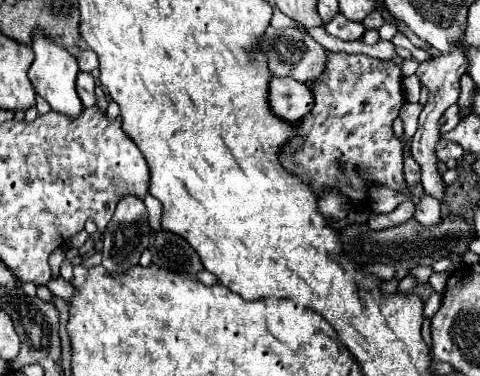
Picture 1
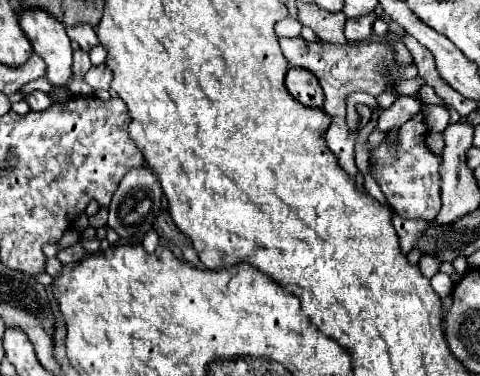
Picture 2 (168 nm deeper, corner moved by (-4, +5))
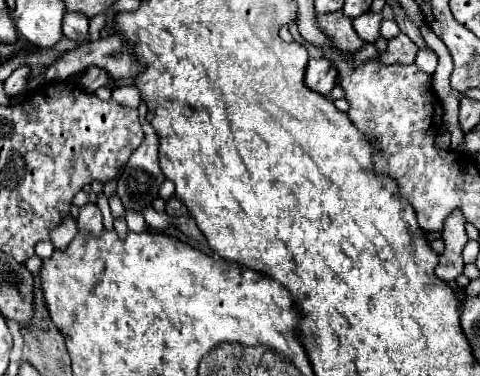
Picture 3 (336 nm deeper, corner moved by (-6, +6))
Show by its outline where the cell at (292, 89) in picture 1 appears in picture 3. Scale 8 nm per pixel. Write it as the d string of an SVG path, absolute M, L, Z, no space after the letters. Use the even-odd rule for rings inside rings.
M326 57L310 59L304 81L312 91L328 95L336 87L336 79L338 79L338 69L330 59Z

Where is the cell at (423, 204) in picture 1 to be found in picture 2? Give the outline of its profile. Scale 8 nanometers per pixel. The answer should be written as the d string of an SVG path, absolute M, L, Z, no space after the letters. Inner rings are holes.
M416 114L406 124L400 126L400 136L398 136L396 150L388 142L382 142L372 152L370 170L372 170L372 176L376 178L376 182L380 184L388 204L394 208L394 212L398 216L410 220L420 218L420 220L432 222L442 208L440 174L438 174L440 156L432 154L426 148L426 142L424 142L426 132L428 132L428 128L424 124L422 114Z

